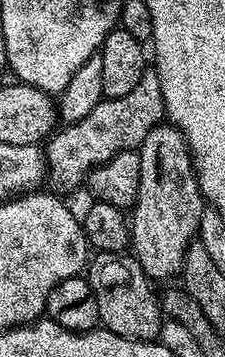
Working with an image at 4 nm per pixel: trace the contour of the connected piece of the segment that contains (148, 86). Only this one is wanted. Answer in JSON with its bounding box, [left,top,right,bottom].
[43,68,165,190]

